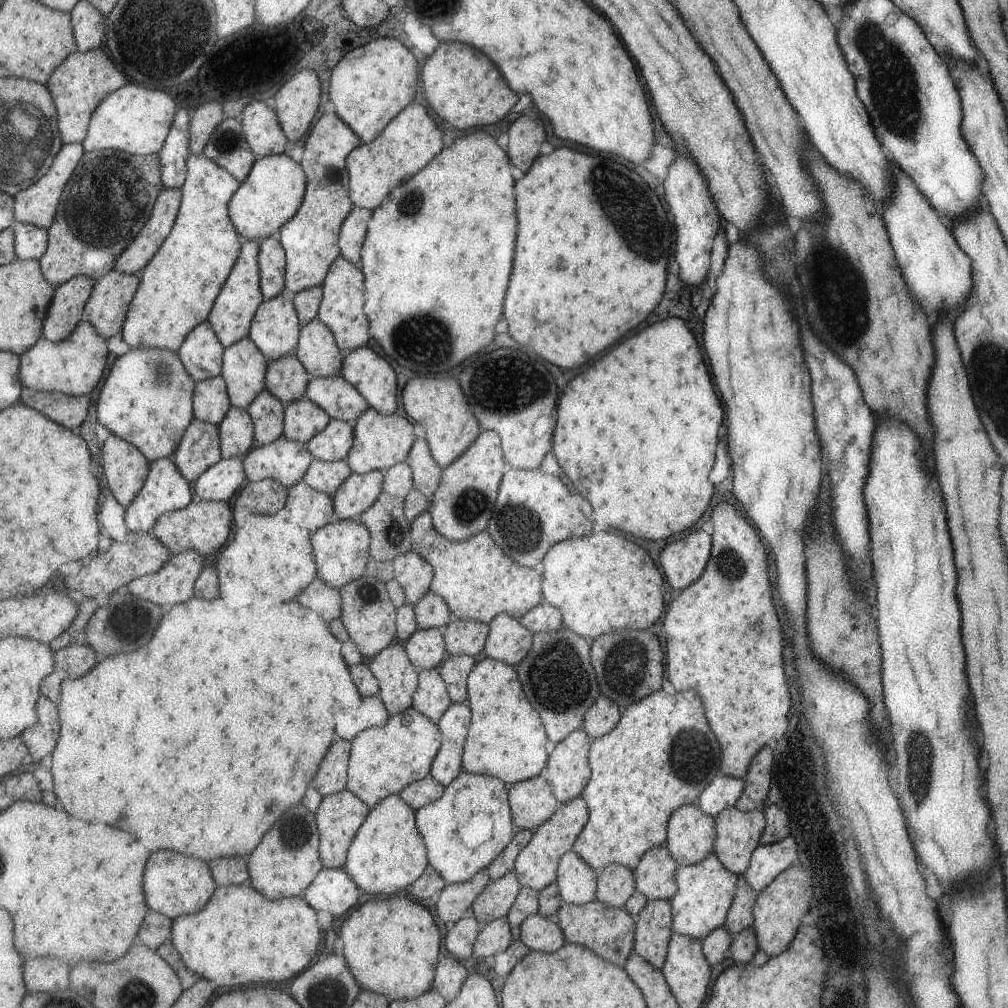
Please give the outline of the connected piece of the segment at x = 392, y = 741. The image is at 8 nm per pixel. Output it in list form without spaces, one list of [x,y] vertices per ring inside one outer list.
[[[410,707],[390,715],[385,726],[361,730],[350,742],[346,790],[371,809],[385,796],[398,795],[407,784],[430,773],[441,743],[441,734],[435,722]]]

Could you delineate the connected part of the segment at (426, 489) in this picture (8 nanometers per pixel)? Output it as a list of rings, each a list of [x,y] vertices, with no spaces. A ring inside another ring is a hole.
[[[413,425],[415,442],[407,454],[405,463],[411,468],[413,488],[430,499],[439,485],[441,468],[435,463],[428,450],[423,428]]]

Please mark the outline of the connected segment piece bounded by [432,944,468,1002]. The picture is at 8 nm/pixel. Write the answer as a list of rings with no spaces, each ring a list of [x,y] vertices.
[[[441,944],[441,954],[434,971],[432,989],[434,989],[446,1002],[451,1002],[459,993],[468,972],[451,956],[447,956],[443,944]]]

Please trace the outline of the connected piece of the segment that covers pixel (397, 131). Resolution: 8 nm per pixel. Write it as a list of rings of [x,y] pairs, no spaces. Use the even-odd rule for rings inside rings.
[[[409,103],[381,134],[368,143],[361,143],[346,156],[348,194],[354,207],[373,211],[391,190],[417,174],[431,158],[443,150],[441,130],[435,125],[427,110],[416,103]]]

